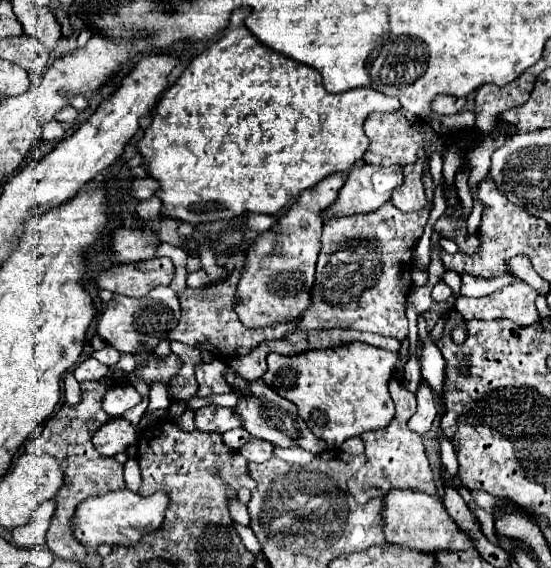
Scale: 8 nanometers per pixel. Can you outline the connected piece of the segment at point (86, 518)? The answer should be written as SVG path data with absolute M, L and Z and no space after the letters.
M121 489L101 497L89 497L77 507L77 513L73 519L75 521L73 535L77 537L79 543L93 549L97 549L99 545L131 547L131 545L137 545L145 535L161 527L167 507L169 507L169 497L165 491L153 493L149 497L141 497L137 493L131 493L129 489Z

